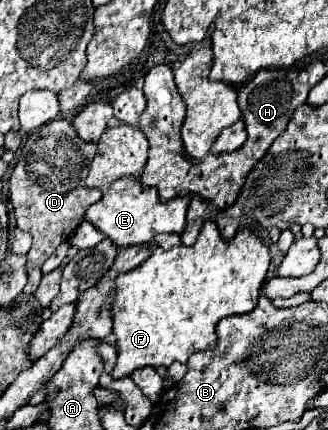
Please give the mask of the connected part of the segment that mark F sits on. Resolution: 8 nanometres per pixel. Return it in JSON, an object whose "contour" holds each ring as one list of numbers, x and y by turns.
{"contour":[[207,221,201,227,201,233,193,247,181,245,171,247,169,251,163,251,159,247,143,265,139,265,139,269,119,275,115,279,115,301,111,303,113,335,117,339,117,363,113,369,113,377,127,377,135,369,141,369,145,365,169,367,175,361,185,363,197,351,215,349,217,323,227,315,243,315,255,309,259,289,269,269,269,261,269,249,251,231,241,229,233,241,225,243,219,237,217,225,213,221]]}

